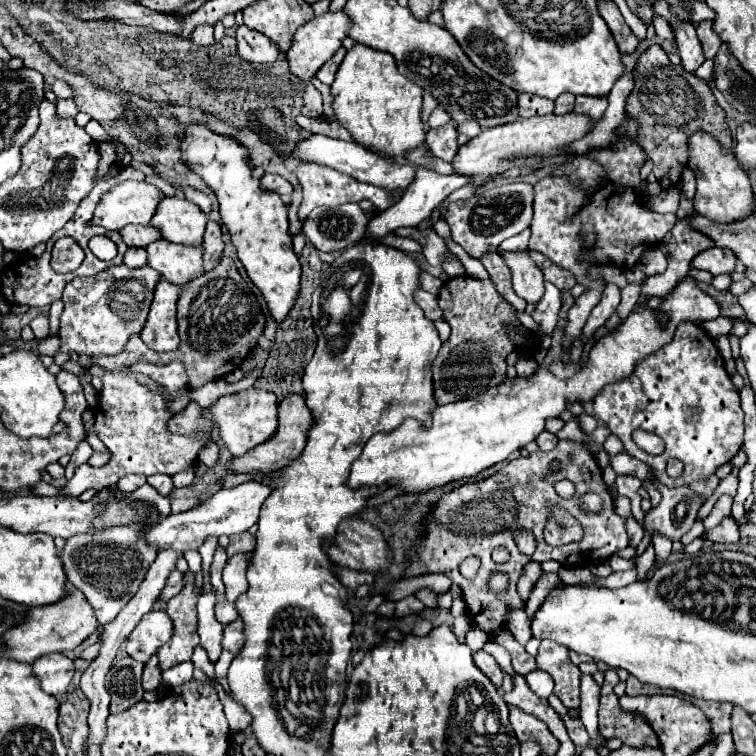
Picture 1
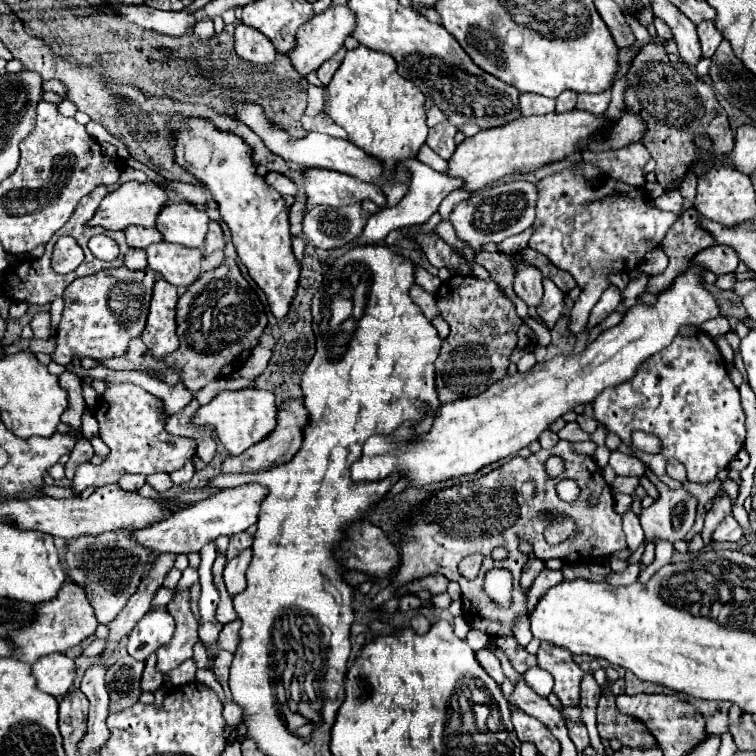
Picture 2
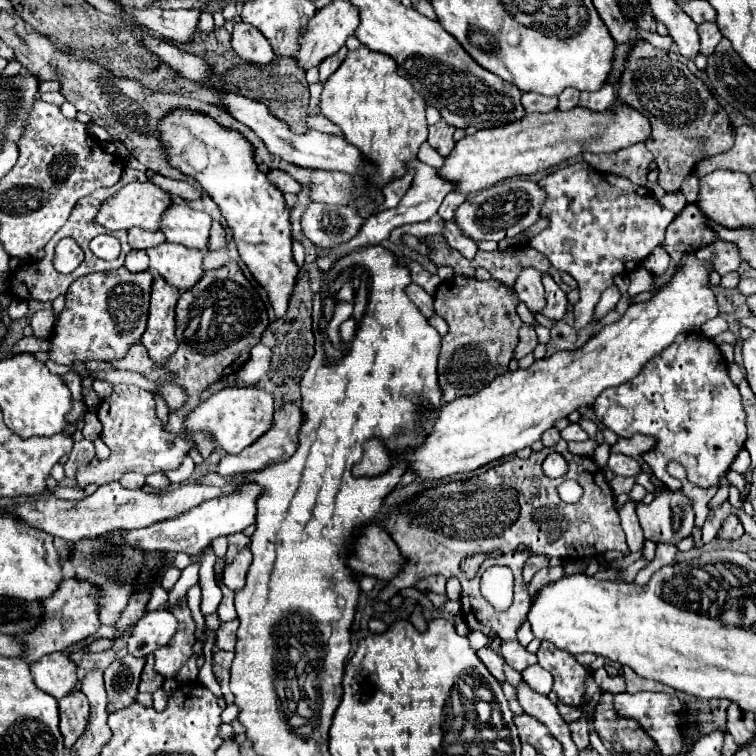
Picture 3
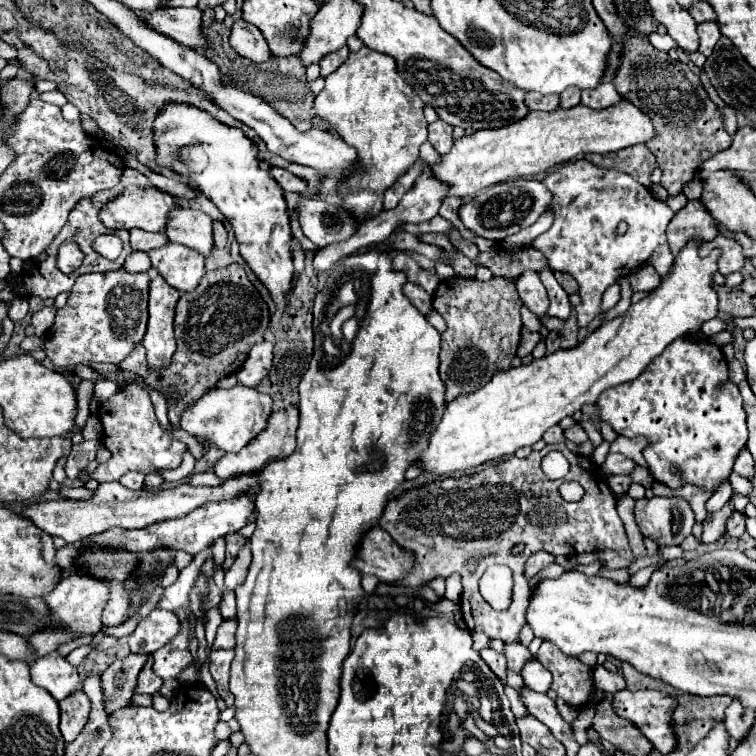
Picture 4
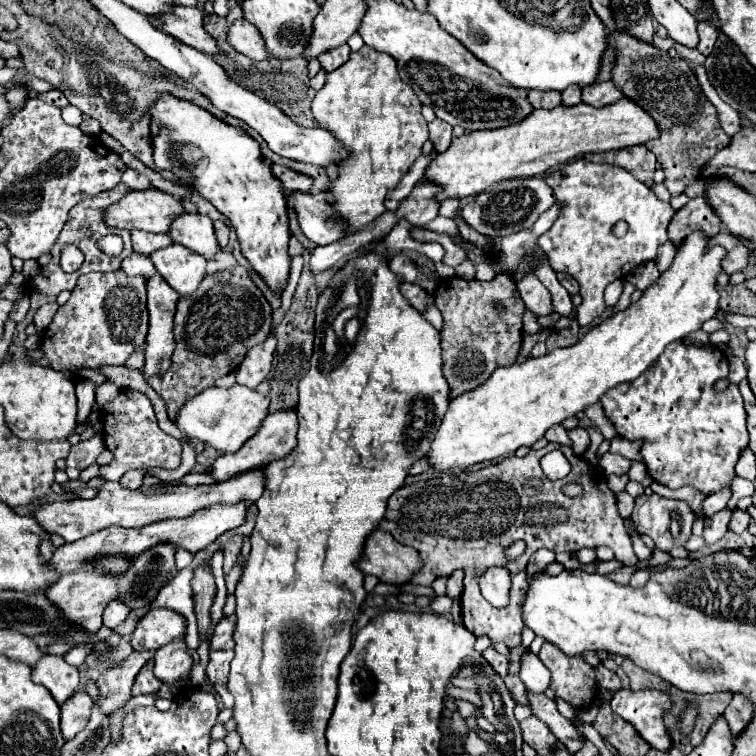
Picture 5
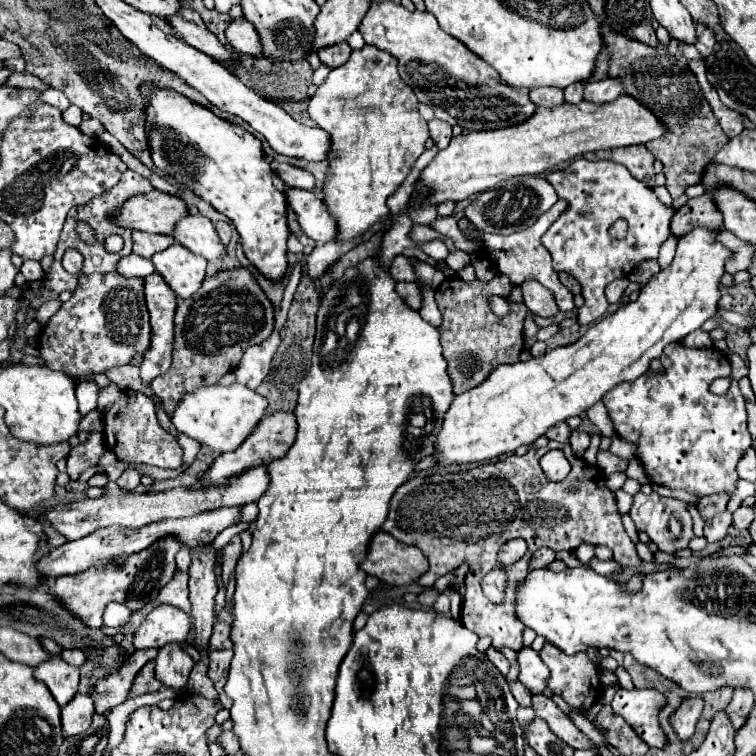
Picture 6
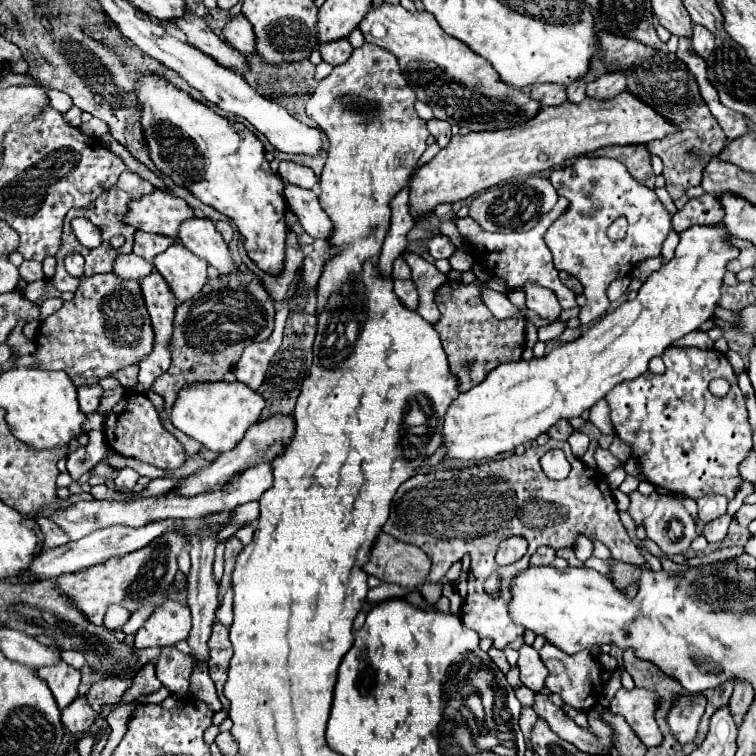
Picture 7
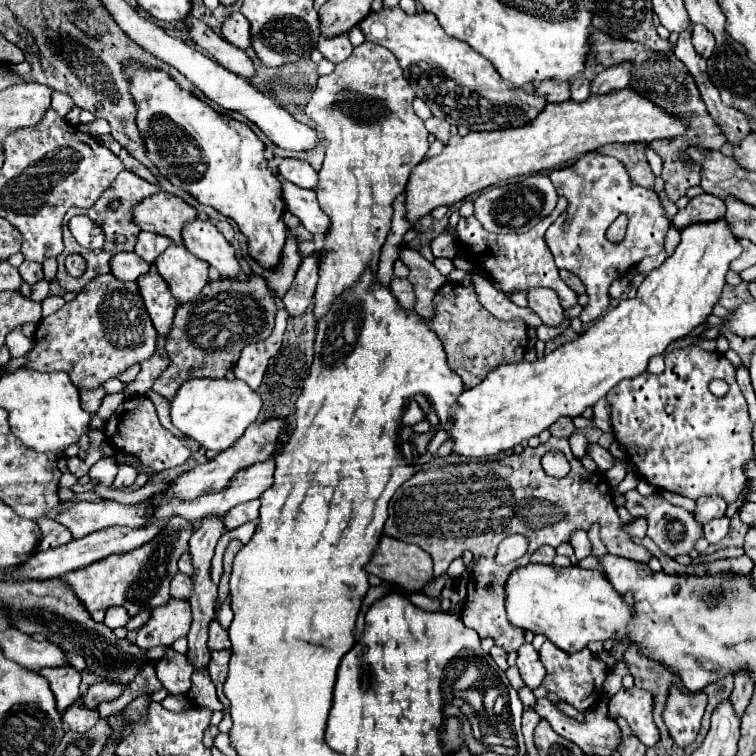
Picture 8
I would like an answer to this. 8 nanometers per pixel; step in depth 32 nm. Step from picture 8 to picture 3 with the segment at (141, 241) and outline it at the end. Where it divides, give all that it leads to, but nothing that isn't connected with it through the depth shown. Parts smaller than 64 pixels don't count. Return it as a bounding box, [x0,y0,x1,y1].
[128,228,166,250]

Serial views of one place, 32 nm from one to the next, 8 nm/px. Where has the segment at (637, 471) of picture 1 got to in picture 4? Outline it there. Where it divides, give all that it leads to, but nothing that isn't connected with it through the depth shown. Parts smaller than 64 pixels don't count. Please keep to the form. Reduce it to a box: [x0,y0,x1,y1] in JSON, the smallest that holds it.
[602,454,636,474]

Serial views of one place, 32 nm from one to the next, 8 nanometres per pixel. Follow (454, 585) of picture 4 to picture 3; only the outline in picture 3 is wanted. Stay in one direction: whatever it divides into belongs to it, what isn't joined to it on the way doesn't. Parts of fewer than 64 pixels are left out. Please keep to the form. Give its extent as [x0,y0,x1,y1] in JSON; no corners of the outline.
[446,577,461,601]

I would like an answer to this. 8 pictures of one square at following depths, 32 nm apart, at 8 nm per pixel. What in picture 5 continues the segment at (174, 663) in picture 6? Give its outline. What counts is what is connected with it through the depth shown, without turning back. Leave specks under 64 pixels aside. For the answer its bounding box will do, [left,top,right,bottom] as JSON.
[154,638,194,686]

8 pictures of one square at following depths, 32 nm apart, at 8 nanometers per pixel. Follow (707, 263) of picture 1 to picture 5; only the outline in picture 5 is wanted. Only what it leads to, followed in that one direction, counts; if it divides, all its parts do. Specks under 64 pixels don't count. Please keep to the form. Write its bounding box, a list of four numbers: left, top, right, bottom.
[712,232,750,274]

